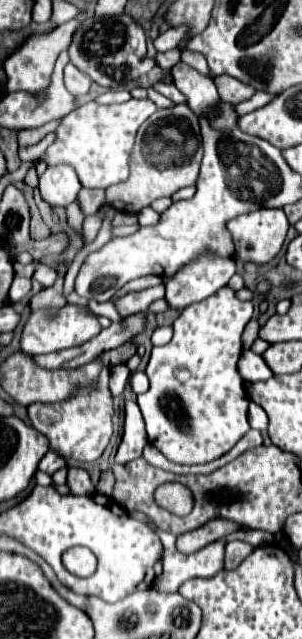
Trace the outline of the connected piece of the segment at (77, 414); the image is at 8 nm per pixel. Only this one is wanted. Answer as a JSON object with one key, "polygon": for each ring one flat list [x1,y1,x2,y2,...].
{"polygon":[[102,366,98,380,100,380,98,390,82,390,78,392,78,398,70,398,66,402,56,402,56,404,36,402,28,406,28,418,32,426,50,440,50,450,60,454,62,458,74,458,78,462,94,462,102,456,104,448,110,442,114,404,112,404,112,392,108,388,110,380,108,366]]}

